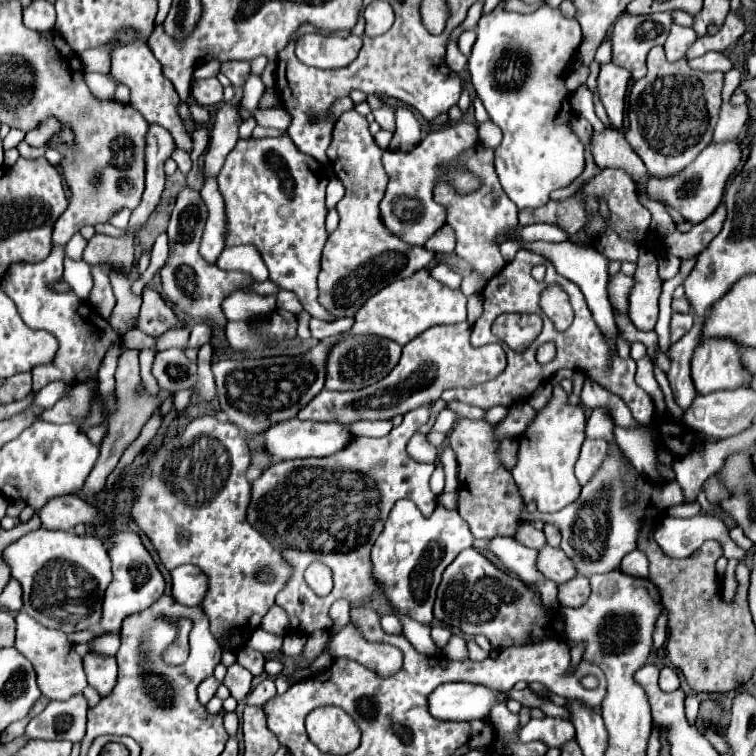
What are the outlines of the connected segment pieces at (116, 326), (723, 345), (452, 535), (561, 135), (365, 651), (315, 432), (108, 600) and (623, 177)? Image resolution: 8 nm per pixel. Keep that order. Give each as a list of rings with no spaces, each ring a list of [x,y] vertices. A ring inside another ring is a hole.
[[[109,272],[109,278],[113,280],[113,290],[117,296],[117,306],[113,308],[111,316],[109,316],[109,324],[113,326],[113,330],[119,336],[125,336],[127,332],[137,328],[137,316],[139,316],[139,308],[141,308],[141,296],[133,296],[129,286],[129,278],[121,276],[121,272]]]
[[[705,338],[693,356],[693,382],[699,394],[717,390],[735,390],[751,380],[751,372],[743,366],[741,354],[745,346],[731,338]]]
[[[399,500],[385,522],[385,530],[373,546],[373,572],[383,582],[383,592],[393,608],[399,608],[421,624],[431,624],[435,590],[441,582],[441,574],[461,550],[473,546],[473,540],[467,522],[457,510],[437,506],[433,516],[425,518],[417,512],[417,506],[411,500]]]
[[[501,2],[493,12],[483,14],[479,20],[477,42],[469,56],[469,74],[491,120],[503,132],[503,140],[495,148],[495,170],[505,194],[517,204],[519,210],[539,208],[547,204],[549,194],[553,190],[569,186],[585,168],[585,146],[569,126],[575,114],[569,104],[571,94],[565,88],[565,80],[563,80],[571,66],[571,60],[577,54],[579,42],[581,42],[579,22],[575,18],[565,18],[561,10],[553,10],[549,6],[543,6],[533,14],[517,14],[505,10],[505,2]],[[505,48],[513,48],[513,52],[521,52],[525,60],[529,60],[529,76],[525,76],[525,84],[513,92],[501,92],[497,84],[493,84],[493,64],[497,64],[497,56],[501,56]]]
[[[351,621],[339,630],[339,634],[333,636],[329,652],[333,652],[337,658],[355,660],[363,666],[369,666],[379,676],[393,676],[401,670],[403,662],[403,656],[395,646],[365,640],[359,628]]]
[[[291,418],[287,422],[275,424],[271,426],[265,434],[263,434],[265,442],[267,442],[267,450],[273,456],[281,456],[283,460],[287,458],[323,458],[323,456],[331,456],[343,448],[347,448],[353,440],[353,434],[349,432],[347,426],[337,424],[337,422],[303,422],[299,418]]]
[[[115,532],[107,538],[107,552],[113,562],[113,582],[109,584],[103,600],[103,618],[101,626],[107,632],[119,632],[121,622],[127,614],[135,614],[139,610],[149,608],[163,592],[165,592],[165,578],[159,572],[153,556],[143,546],[139,534],[135,532]]]
[[[605,168],[601,174],[595,176],[593,182],[589,182],[585,186],[583,196],[597,196],[607,200],[609,204],[609,226],[623,238],[629,240],[633,244],[641,244],[641,236],[645,236],[645,232],[649,232],[649,224],[651,224],[651,214],[645,206],[641,206],[641,202],[637,200],[635,194],[635,182],[633,178],[625,172],[625,170],[615,170],[615,168]]]

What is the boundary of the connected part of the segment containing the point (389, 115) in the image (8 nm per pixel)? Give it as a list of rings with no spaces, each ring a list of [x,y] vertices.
[[[379,108],[373,114],[375,114],[375,122],[379,122],[381,130],[395,132],[395,116],[393,116],[393,112],[389,108]]]

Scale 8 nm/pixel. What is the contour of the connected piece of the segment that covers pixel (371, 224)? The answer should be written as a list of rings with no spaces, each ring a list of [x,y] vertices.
[[[351,110],[351,112],[343,112],[335,124],[333,130],[333,142],[327,150],[327,156],[333,164],[335,174],[343,180],[345,184],[345,196],[341,198],[341,202],[337,204],[339,210],[339,226],[337,230],[329,236],[325,248],[323,248],[323,260],[321,260],[321,272],[319,272],[319,302],[323,306],[329,306],[329,310],[335,316],[355,316],[355,312],[373,296],[377,294],[381,288],[385,288],[391,280],[399,280],[399,278],[407,278],[411,274],[415,274],[421,268],[427,268],[427,264],[433,260],[433,252],[425,250],[423,246],[409,246],[404,243],[393,232],[387,230],[387,226],[381,220],[379,214],[379,202],[385,196],[385,188],[387,188],[387,174],[383,170],[381,164],[381,154],[383,150],[373,142],[373,136],[369,134],[369,122],[365,116],[361,116],[359,112]]]

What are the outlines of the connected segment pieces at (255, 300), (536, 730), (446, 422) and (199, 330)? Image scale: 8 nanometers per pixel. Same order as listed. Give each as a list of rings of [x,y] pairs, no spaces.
[[[231,292],[223,300],[221,310],[227,320],[245,320],[249,316],[273,312],[275,300],[277,300],[275,296],[259,296],[253,292]]]
[[[543,718],[543,720],[529,720],[521,728],[521,740],[531,742],[531,740],[543,740],[547,746],[561,748],[569,740],[575,738],[575,728],[569,720],[561,718]]]
[[[441,410],[441,414],[439,414],[439,418],[437,418],[437,422],[432,429],[435,432],[449,434],[453,430],[455,422],[457,422],[457,414],[453,410]]]
[[[201,322],[201,324],[195,324],[193,330],[191,330],[191,338],[189,338],[189,344],[187,346],[203,346],[211,340],[211,326],[207,322]]]

